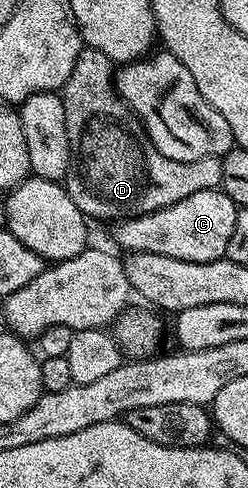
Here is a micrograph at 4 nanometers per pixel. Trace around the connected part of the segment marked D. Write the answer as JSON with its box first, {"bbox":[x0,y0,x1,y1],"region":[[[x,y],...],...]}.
{"bbox":[60,47,222,221],"region":[[[83,47],[82,53],[76,58],[76,66],[72,66],[72,74],[68,74],[68,82],[60,90],[60,95],[64,102],[64,122],[70,120],[68,142],[74,140],[74,154],[71,156],[74,168],[68,166],[64,187],[68,195],[74,192],[72,202],[78,200],[76,206],[91,221],[133,220],[135,216],[172,206],[188,198],[188,194],[196,194],[209,188],[221,189],[222,161],[219,157],[196,158],[196,162],[176,162],[172,158],[164,158],[164,154],[156,150],[141,123],[119,96],[116,65],[108,58],[108,54],[100,54],[100,50],[95,48]]]}

